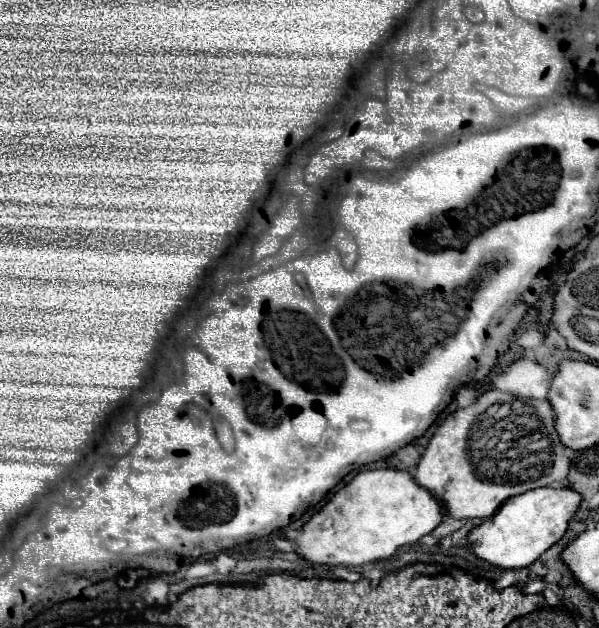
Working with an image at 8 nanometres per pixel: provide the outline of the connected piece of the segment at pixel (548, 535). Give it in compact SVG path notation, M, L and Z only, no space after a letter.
M542 487L536 491L526 491L516 499L508 499L508 503L504 503L496 515L476 525L468 533L466 547L478 559L494 567L502 569L528 567L564 535L570 517L580 505L580 499L582 497L574 489Z

